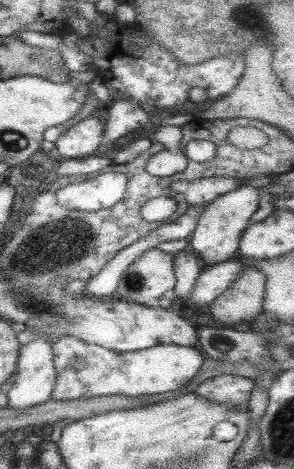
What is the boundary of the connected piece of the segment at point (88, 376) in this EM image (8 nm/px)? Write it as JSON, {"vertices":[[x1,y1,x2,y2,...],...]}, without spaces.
{"vertices":[[60,336,51,342,55,385,50,393,53,401,67,401,99,396,152,396,170,392,184,386,196,374,204,354,198,347,183,347,177,344,161,344,134,352,116,352,96,344,84,344,73,336]]}

